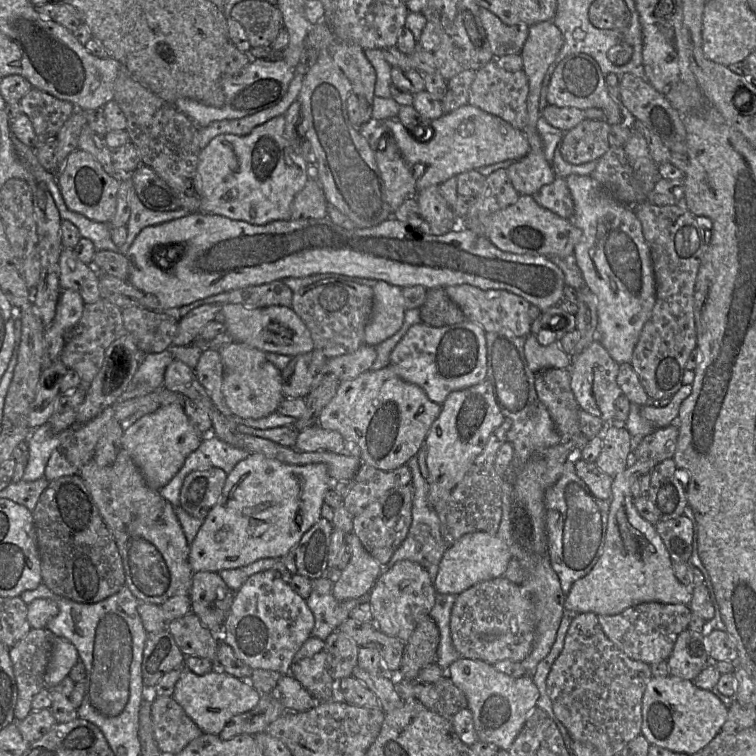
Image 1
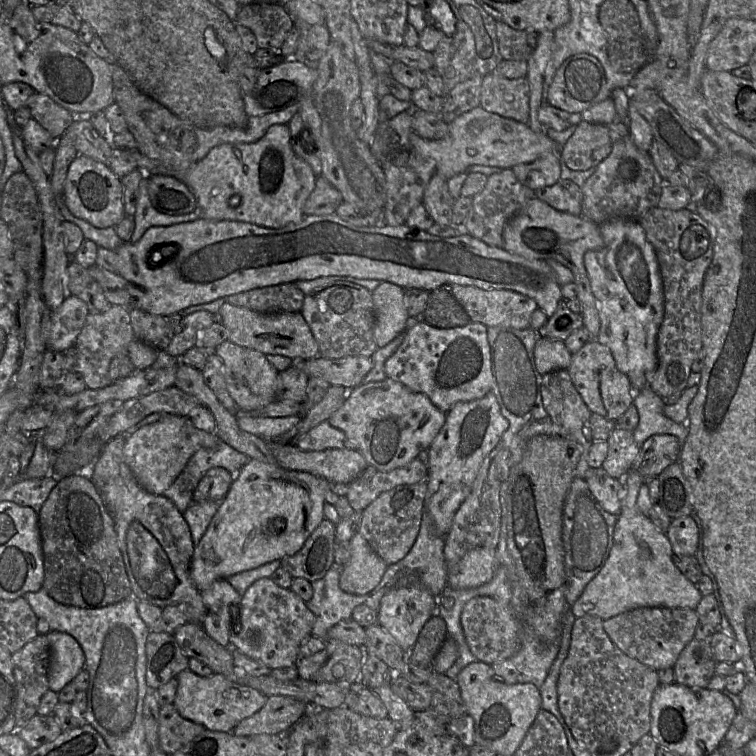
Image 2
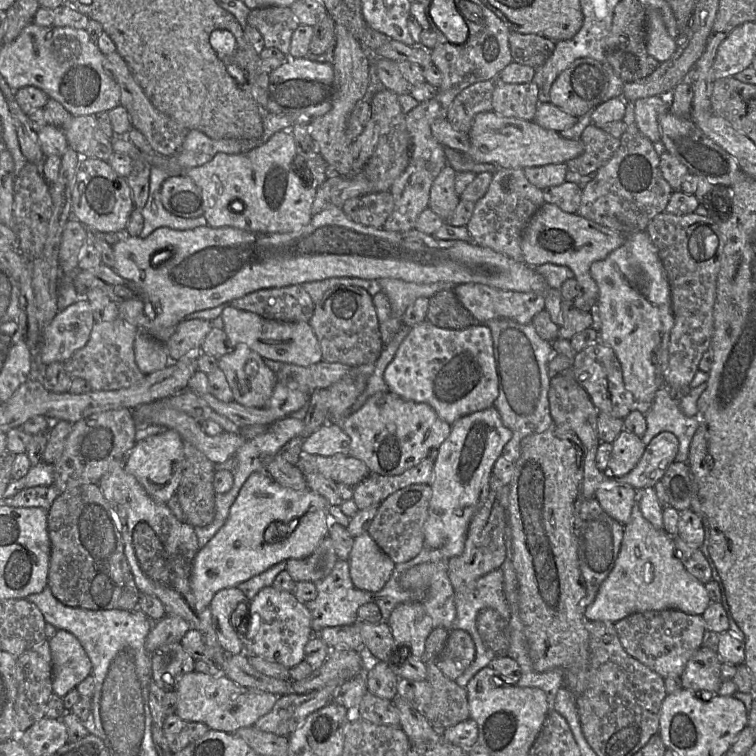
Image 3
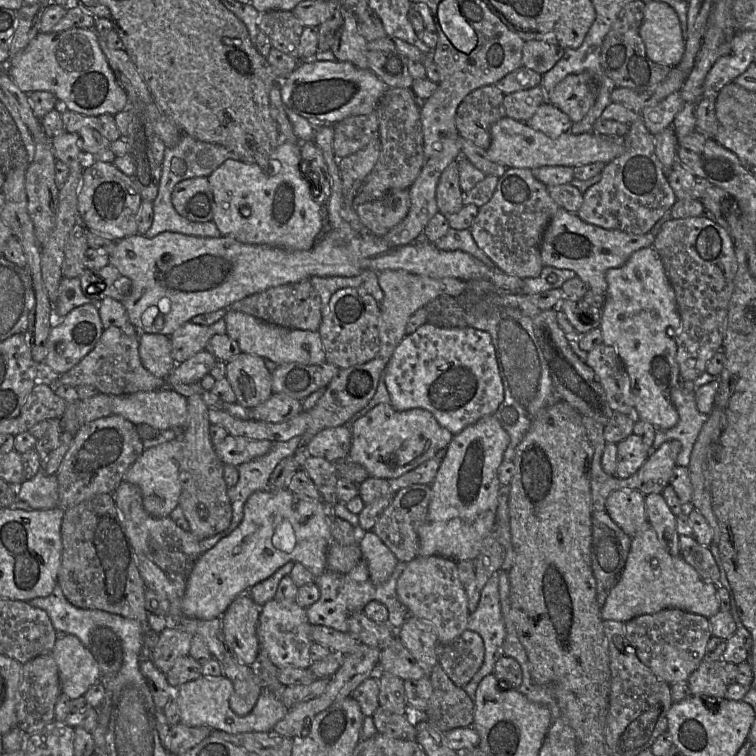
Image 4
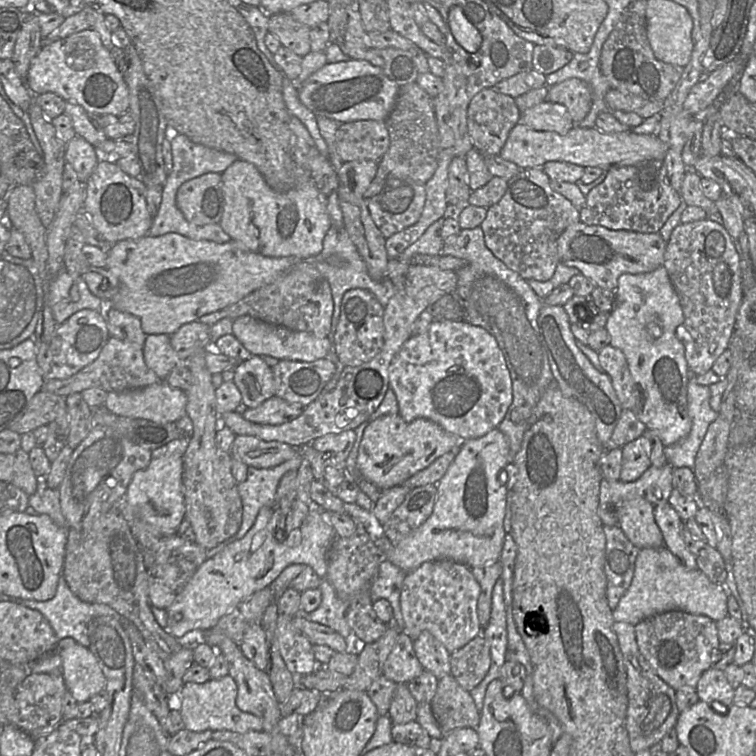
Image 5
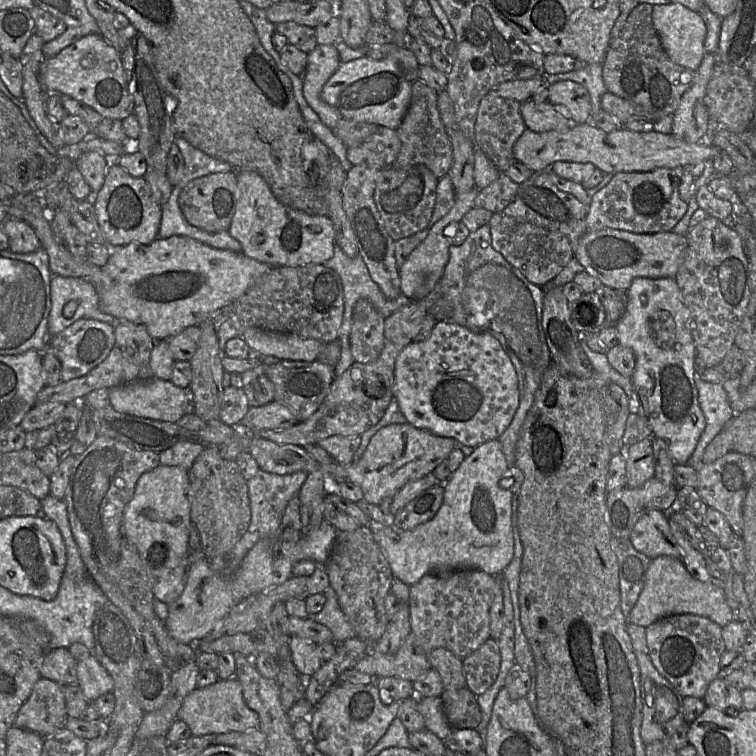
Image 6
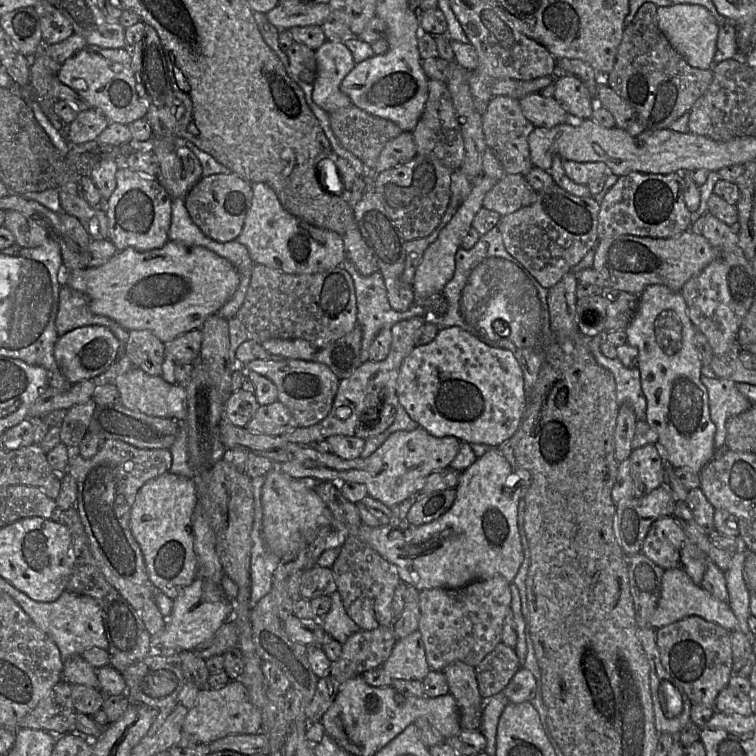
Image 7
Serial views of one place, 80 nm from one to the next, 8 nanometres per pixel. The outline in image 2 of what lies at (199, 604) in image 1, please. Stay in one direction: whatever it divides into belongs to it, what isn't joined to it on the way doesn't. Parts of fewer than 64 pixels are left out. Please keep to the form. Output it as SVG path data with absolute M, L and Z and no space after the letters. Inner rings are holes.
M217 579L207 590L201 591L201 597L206 607L206 615L203 621L204 630L217 643L228 648L231 629L233 633L236 630L232 625L231 607L239 605L242 599L241 594L226 579Z

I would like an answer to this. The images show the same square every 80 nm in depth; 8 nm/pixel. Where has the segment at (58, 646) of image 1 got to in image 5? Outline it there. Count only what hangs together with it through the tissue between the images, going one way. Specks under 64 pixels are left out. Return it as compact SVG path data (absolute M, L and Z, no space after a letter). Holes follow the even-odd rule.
M58 640L58 642L57 642L56 649L62 658L61 675L64 679L67 691L69 691L72 694L72 696L79 703L81 703L81 702L88 701L92 696L94 696L98 692L105 689L106 678L97 662L95 656L93 655L93 653L88 648L86 648L85 646L83 646L77 642L74 645L71 645L69 647L65 647L65 648L59 647L58 646L59 642L60 642L60 640Z

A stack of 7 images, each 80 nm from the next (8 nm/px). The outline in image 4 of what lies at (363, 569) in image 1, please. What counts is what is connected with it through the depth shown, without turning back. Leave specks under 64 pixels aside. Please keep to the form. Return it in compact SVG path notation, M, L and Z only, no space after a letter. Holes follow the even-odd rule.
M372 530L360 533L358 545L371 582L375 585L384 583L398 564L393 552Z

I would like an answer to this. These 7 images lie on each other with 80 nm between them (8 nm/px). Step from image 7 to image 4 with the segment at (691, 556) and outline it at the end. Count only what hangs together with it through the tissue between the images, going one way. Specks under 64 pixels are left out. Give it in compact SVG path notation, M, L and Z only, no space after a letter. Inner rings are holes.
M624 489L610 493L605 502L606 512L629 536L633 537L648 522L645 496L637 490Z

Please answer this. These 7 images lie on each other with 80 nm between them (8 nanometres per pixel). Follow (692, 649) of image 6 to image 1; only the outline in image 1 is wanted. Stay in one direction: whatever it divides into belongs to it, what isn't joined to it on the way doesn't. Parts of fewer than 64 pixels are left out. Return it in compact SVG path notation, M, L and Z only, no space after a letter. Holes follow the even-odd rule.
M647 602L631 606L616 615L598 615L606 636L629 658L648 664L667 661L681 632L689 627L689 605Z

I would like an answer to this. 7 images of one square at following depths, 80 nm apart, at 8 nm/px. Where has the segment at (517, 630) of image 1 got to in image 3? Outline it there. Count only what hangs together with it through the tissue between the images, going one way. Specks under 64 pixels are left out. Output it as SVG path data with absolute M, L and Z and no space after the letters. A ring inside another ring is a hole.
M491 608L482 609L476 618L477 631L496 656L507 654L510 638L509 623Z

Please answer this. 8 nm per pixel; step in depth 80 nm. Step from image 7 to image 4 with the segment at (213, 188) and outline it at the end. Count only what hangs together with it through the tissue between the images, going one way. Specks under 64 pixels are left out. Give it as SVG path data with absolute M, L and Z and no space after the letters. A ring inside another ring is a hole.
M205 176L178 182L173 188L171 202L179 215L190 221L212 221L213 194Z

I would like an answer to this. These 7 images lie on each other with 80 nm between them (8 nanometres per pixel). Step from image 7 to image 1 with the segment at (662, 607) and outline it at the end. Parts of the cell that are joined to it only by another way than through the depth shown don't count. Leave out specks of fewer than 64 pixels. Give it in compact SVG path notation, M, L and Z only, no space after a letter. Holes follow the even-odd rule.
M635 461L613 478L603 553L592 570L573 583L564 603L568 613L616 615L647 602L690 604L692 589L679 582L655 526L640 516L633 503L631 486L640 476L649 474L655 465L653 461Z

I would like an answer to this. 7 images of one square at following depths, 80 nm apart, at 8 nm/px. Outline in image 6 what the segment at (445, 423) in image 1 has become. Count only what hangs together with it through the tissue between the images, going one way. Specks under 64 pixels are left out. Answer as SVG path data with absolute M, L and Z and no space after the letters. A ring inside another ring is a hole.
M500 440L487 441L475 447L452 476L443 483L443 503L432 519L410 530L402 530L391 523L373 528L374 539L386 557L394 577L411 586L429 573L477 569L502 579L502 573L514 555L513 492L500 486L500 480L508 476L509 466Z

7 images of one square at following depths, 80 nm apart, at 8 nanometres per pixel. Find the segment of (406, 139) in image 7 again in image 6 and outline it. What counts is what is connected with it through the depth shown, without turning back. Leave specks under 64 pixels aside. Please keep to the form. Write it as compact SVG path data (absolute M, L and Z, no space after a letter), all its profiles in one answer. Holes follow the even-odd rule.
M381 126L357 147L347 148L346 157L352 165L367 165L378 169L389 167L401 147L396 129Z

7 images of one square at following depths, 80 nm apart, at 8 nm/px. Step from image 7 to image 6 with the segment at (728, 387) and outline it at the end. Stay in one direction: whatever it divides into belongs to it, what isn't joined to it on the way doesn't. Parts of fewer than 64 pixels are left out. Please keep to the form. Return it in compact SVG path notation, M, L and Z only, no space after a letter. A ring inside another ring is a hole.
M695 372L695 384L698 390L698 401L705 416L705 429L687 464L695 469L702 464L706 446L725 427L725 424L736 415L731 407L728 395L722 383L710 383L702 380L700 372Z

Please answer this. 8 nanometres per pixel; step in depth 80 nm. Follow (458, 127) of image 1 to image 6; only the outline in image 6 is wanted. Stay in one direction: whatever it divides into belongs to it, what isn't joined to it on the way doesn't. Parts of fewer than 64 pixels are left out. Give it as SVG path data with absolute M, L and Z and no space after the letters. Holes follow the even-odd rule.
M590 122L574 124L565 131L534 132L526 129L513 146L514 158L534 172L548 170L554 162L591 163L603 173L648 172L657 168L674 170L713 159L719 148L706 141L688 143L670 133L641 132L618 127L605 132Z

